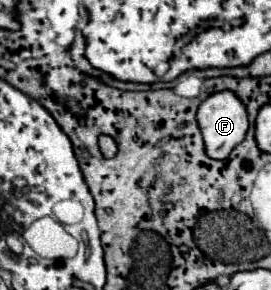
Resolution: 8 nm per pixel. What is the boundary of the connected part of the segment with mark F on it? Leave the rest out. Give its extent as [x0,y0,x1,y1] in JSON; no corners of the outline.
[197,92,249,160]

